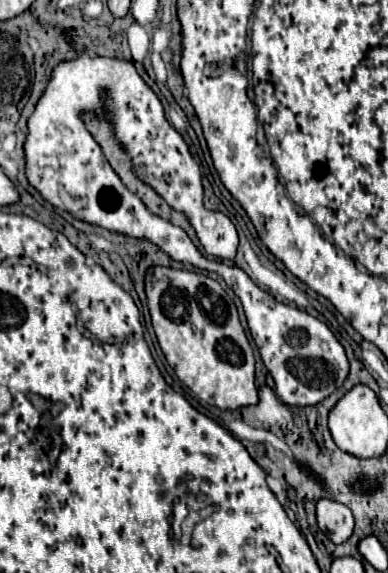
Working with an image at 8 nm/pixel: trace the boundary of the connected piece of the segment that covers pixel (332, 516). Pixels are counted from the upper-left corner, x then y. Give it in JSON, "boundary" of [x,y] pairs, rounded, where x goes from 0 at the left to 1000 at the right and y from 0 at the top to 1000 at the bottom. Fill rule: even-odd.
{"boundary":[[[827,869],[817,876],[817,914],[863,949],[889,946],[910,932],[905,890],[889,880],[848,869]]]}

